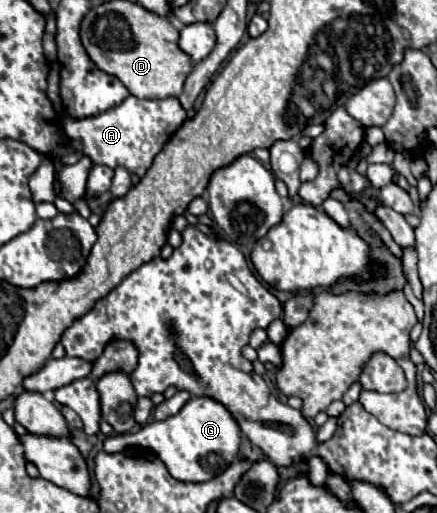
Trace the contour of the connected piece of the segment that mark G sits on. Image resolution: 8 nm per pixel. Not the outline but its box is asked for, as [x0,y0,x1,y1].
[103,397,239,483]

